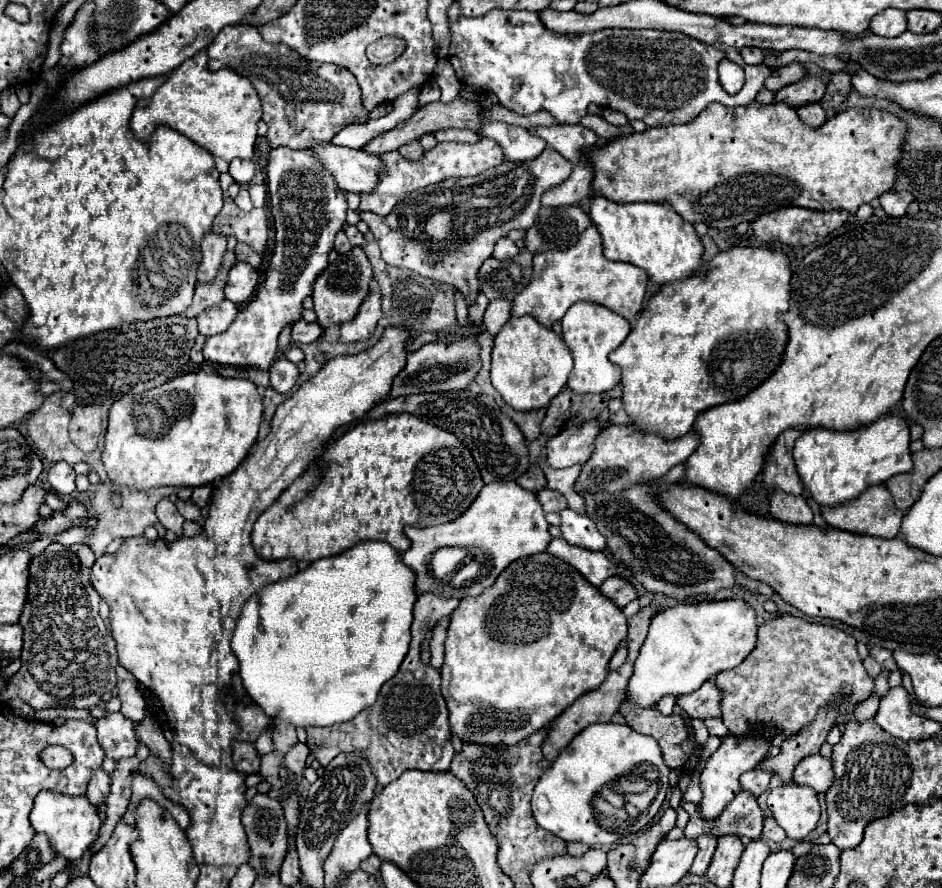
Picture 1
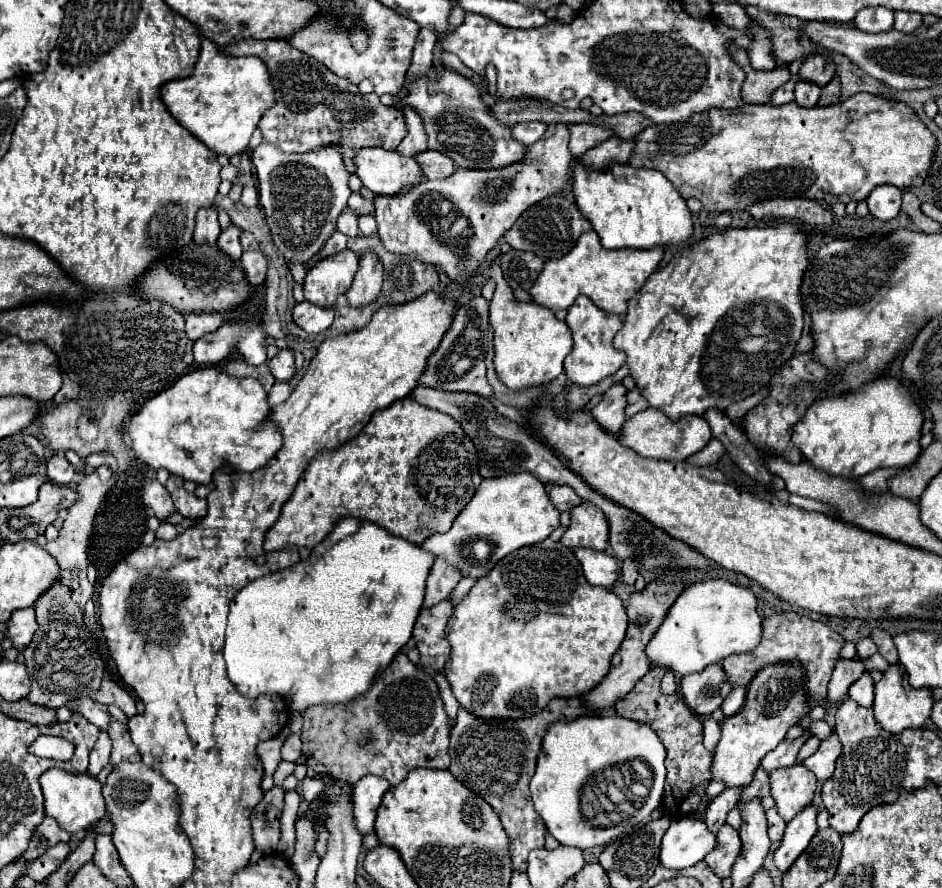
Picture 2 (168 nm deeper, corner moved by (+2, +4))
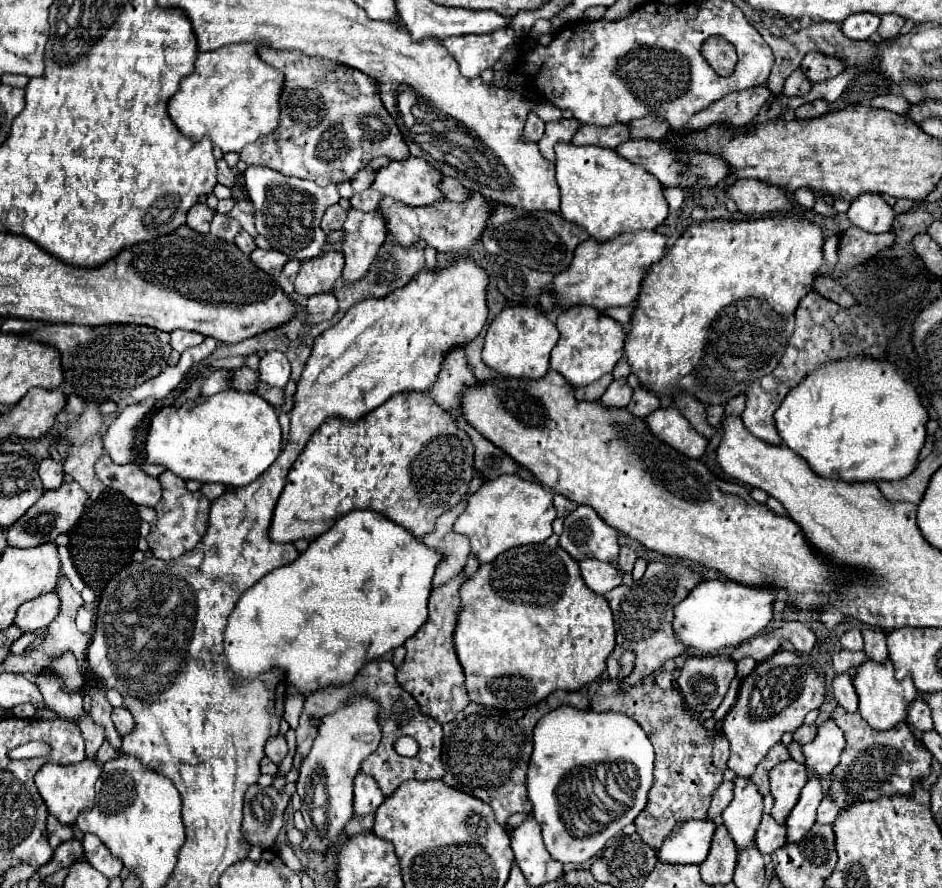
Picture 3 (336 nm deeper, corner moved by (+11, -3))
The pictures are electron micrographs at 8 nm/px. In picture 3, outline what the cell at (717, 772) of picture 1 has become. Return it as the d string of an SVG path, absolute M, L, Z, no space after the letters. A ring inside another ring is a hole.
M777 651L769 661L761 661L749 677L741 681L737 701L721 721L721 733L731 745L727 767L743 779L749 779L757 763L781 741L785 731L795 733L809 711L819 709L825 695L823 675L811 669L807 655Z

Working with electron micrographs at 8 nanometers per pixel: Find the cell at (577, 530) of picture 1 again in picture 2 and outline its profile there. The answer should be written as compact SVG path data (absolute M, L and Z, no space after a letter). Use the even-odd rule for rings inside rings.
M582 502L574 510L570 510L570 526L562 536L562 544L568 548L608 548L608 524L602 510L592 502Z

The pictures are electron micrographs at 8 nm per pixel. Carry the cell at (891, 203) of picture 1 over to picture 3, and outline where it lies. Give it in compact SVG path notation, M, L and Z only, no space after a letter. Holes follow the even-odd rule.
M863 193L851 201L847 217L863 231L885 233L891 229L895 213L879 193Z

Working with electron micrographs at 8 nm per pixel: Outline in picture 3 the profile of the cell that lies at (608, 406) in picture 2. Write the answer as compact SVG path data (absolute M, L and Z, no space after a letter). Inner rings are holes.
M615 379L607 387L607 391L601 395L599 403L607 409L625 409L631 399L631 393L633 393L633 389L627 385L625 379Z

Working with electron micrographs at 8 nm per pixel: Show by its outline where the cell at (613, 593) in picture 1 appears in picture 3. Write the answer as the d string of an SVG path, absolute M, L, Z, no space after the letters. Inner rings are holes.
M623 545L621 551L619 551L619 557L617 557L617 565L619 565L619 569L621 569L623 573L631 573L635 561L637 561L637 553L635 553L631 547Z

